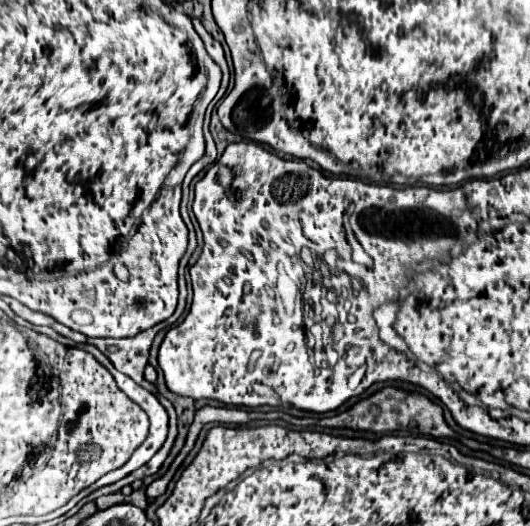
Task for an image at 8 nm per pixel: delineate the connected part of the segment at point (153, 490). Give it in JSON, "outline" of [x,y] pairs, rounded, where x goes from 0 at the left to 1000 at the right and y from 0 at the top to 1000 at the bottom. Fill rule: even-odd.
{"outline":[[[323,890],[323,894],[315,894],[315,901],[311,901],[311,905],[304,905],[304,909],[289,913],[289,916],[274,928],[277,943],[300,943],[300,939],[308,939],[308,932],[311,932],[315,916],[323,913],[323,905],[326,905],[326,890]]]}

